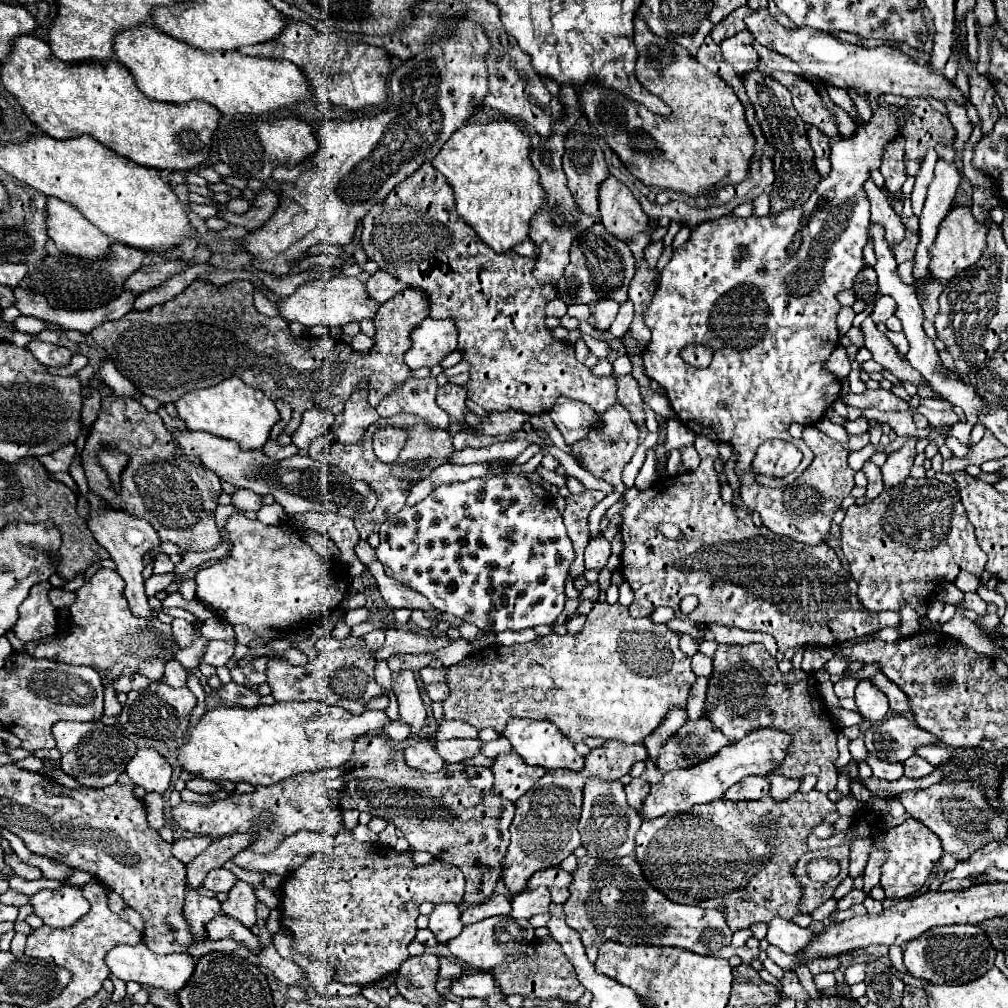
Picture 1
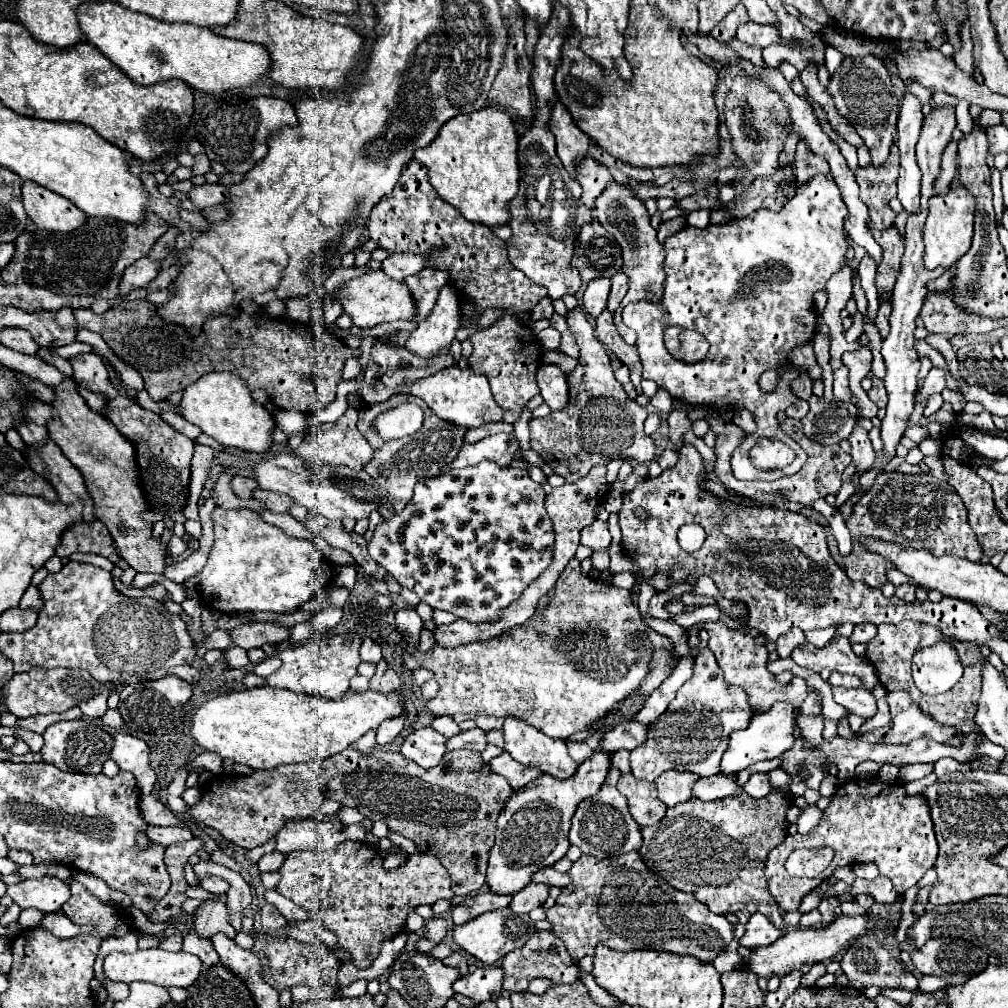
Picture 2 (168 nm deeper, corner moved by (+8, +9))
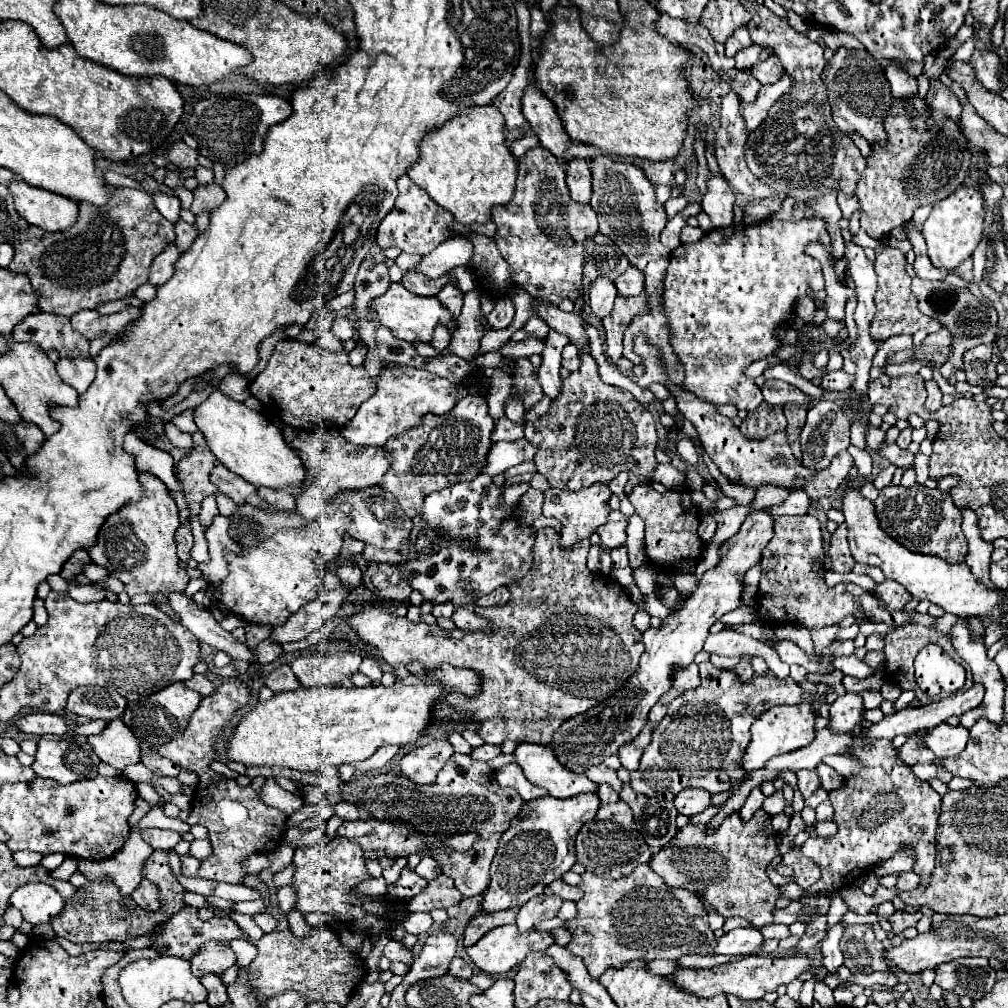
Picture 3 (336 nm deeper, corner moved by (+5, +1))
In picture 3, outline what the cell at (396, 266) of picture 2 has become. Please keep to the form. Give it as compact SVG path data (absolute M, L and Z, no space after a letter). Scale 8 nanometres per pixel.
M452 236L446 242L442 242L434 252L424 256L416 270L430 278L440 278L456 266L468 266L472 254L474 246L466 236Z

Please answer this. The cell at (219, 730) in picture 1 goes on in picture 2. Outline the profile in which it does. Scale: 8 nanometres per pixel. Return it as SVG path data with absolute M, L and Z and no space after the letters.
M263 686L221 694L203 702L193 712L191 736L203 750L215 752L223 760L231 758L253 770L271 770L281 764L323 762L351 746L367 730L377 728L383 720L399 716L401 710L397 694L383 696L367 690L363 694L347 692L343 700L327 700Z

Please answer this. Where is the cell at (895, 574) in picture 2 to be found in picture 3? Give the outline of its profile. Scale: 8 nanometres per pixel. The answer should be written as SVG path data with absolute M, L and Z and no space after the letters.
M856 563L852 571L856 574L868 575L878 584L886 580L884 572L882 572L882 570L880 570L878 567Z

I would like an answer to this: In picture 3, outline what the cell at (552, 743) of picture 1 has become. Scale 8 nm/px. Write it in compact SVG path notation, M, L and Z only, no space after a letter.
M520 744L514 752L516 762L522 766L526 778L542 786L550 792L554 798L572 798L582 792L596 792L598 784L588 780L586 776L574 774L566 770L556 758L554 752L548 746L540 744Z

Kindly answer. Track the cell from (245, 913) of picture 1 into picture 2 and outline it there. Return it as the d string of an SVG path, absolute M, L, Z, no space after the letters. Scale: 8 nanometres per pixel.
M203 900L195 910L195 916L195 926L199 926L199 934L203 934L203 938L211 938L217 932L225 932L229 938L237 936L237 930L231 926L229 906L221 900Z

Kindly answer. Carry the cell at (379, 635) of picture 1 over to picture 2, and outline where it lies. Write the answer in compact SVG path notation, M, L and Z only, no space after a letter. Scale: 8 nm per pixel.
M365 636L363 644L361 644L361 660L363 662L375 662L375 664L381 660L381 646L369 636Z

